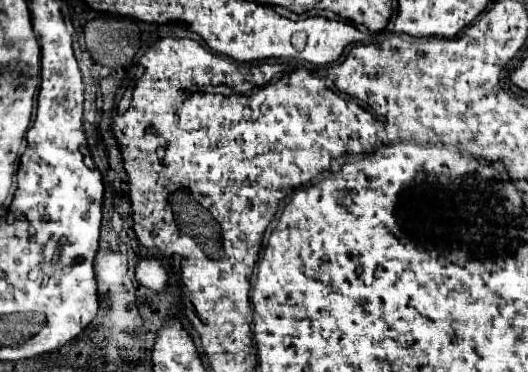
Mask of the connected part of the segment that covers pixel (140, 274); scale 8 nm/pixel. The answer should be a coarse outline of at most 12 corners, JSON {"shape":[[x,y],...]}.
{"shape":[[157,260],[137,264],[137,280],[151,290],[167,286],[167,272]]}

